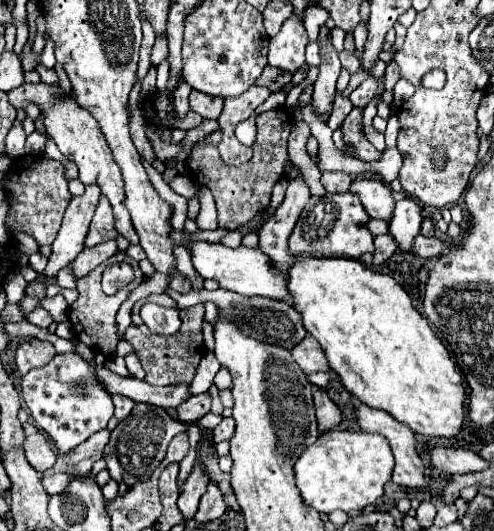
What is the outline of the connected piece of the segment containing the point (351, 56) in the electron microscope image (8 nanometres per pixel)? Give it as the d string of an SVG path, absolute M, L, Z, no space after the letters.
M341 51L339 53L339 59L341 59L341 65L353 75L353 73L357 73L359 69L361 69L361 61L357 59L357 55L355 53L347 53L347 51Z

